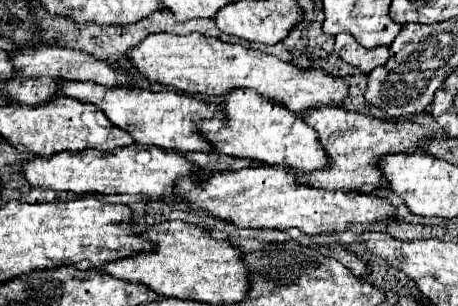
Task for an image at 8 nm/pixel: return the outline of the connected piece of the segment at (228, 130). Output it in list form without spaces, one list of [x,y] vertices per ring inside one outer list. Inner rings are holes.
[[[232,88],[220,102],[220,112],[224,120],[206,118],[198,124],[202,138],[212,144],[214,152],[266,162],[270,166],[292,166],[306,172],[326,166],[326,152],[318,142],[318,134],[286,106],[266,100],[248,88]]]

